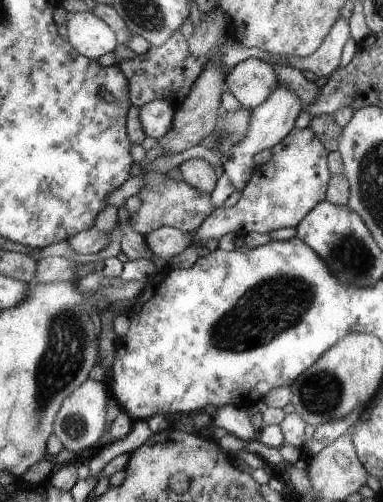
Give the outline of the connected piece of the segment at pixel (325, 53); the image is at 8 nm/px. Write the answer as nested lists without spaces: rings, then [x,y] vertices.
[[[341,16],[324,43],[312,55],[290,59],[292,66],[300,71],[311,70],[318,77],[329,76],[341,64],[343,46],[351,39],[349,31],[349,18]]]

